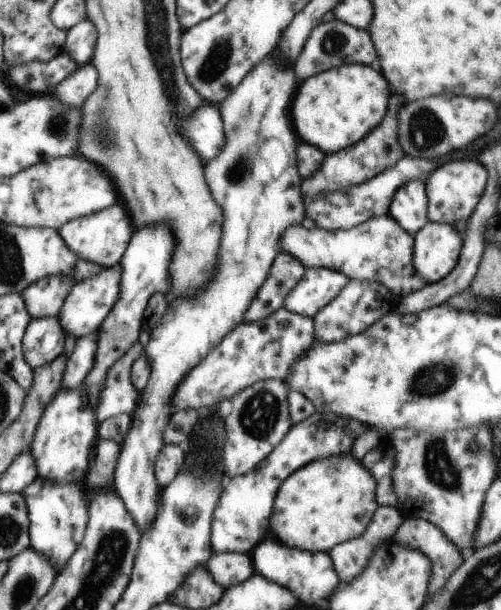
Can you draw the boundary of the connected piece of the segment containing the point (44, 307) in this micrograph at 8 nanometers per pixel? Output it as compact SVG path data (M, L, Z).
M48 276L35 281L20 294L32 319L58 318L72 285L73 278Z

